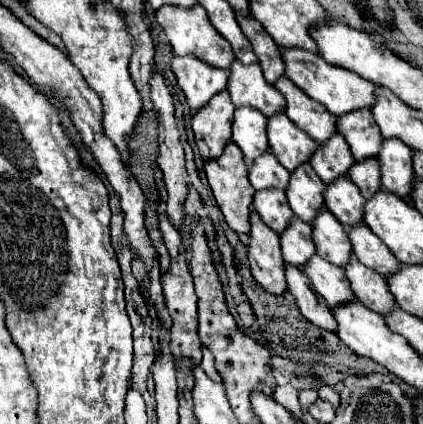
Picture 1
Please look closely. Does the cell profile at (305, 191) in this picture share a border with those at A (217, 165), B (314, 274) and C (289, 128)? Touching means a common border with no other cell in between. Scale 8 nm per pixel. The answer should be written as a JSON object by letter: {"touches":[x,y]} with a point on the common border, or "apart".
{"A":"apart","B":"apart","C":{"touches":[300,166]}}

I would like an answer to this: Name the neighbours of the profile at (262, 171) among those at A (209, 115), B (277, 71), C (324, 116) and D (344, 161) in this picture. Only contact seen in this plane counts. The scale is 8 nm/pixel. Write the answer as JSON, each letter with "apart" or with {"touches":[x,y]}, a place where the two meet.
{"A":"apart","B":"apart","C":"apart","D":"apart"}

